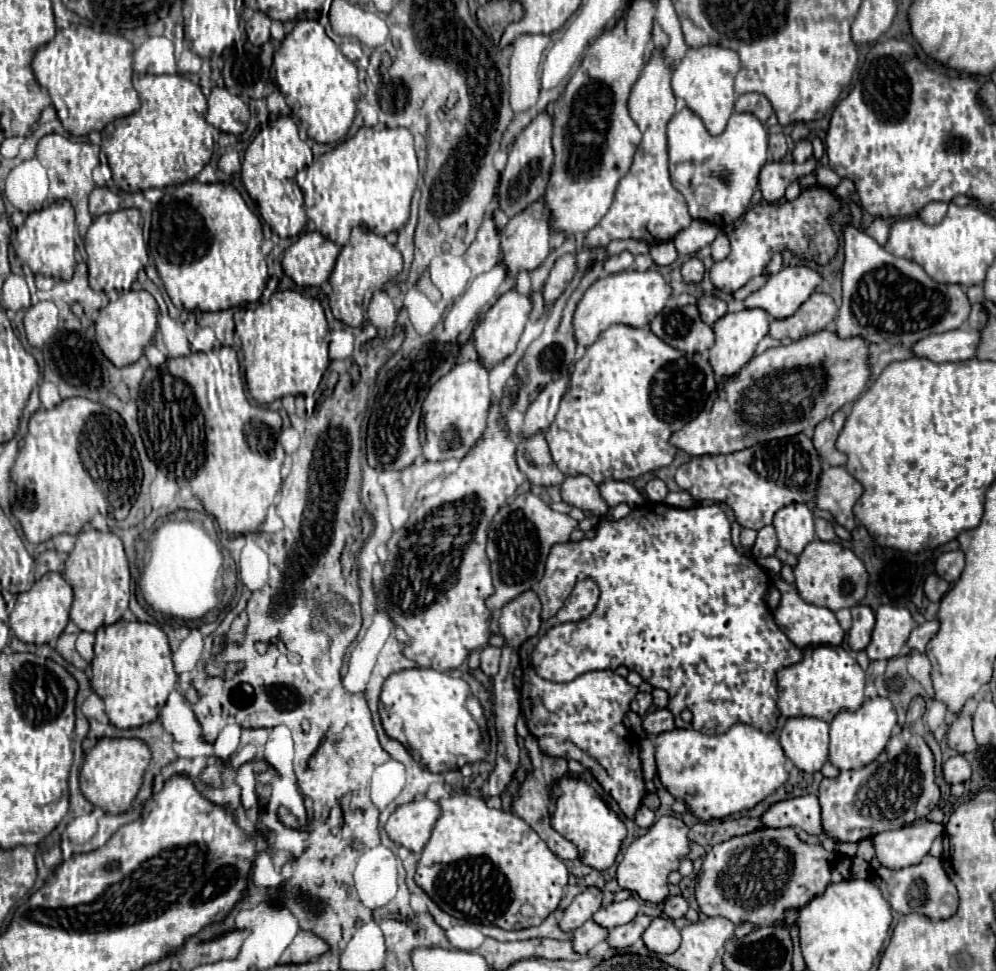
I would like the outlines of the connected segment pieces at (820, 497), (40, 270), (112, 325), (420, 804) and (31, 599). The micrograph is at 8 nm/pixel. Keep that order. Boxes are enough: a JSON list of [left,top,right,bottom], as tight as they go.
[[815,466,863,530],[15,202,75,280],[95,290,157,368],[385,798,441,854],[9,572,73,644]]

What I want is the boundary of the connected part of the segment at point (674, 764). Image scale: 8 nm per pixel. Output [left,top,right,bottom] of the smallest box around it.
[655,724,787,818]

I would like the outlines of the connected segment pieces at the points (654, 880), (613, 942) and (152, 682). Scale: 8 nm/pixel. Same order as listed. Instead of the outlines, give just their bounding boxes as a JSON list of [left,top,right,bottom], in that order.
[[617,816,689,902],[609,914,651,950],[93,620,177,730]]

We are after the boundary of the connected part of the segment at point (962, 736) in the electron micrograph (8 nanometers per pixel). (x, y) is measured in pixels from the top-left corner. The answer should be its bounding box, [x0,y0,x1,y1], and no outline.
[947,714,977,754]

